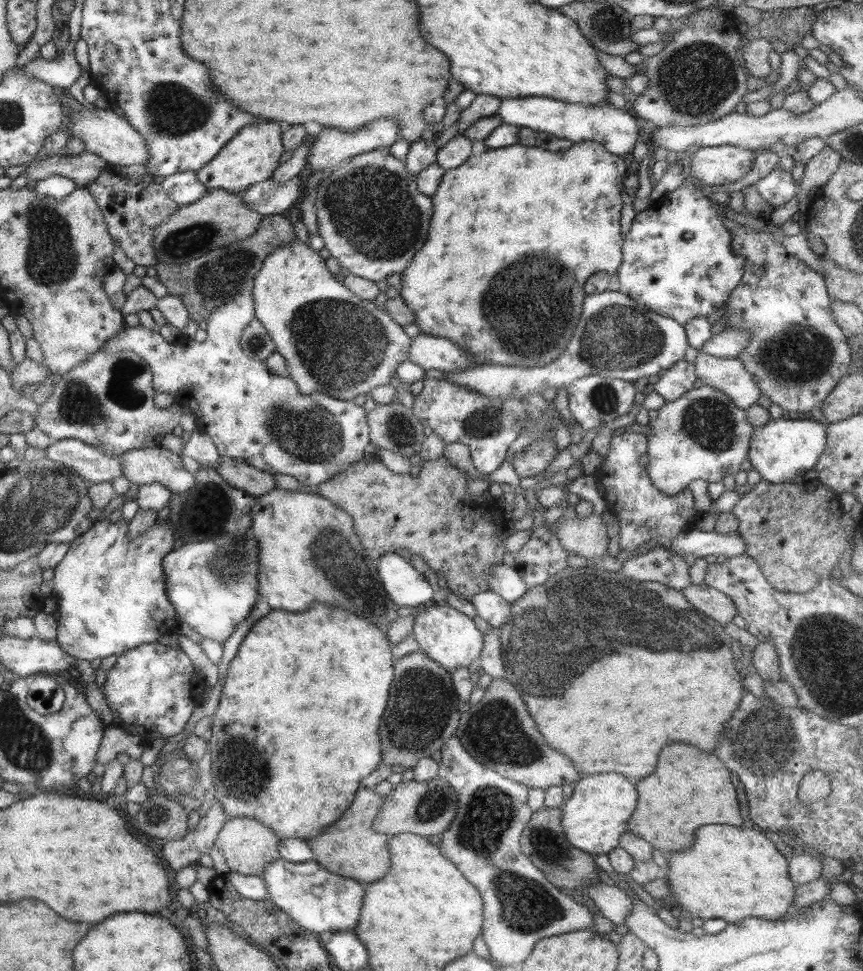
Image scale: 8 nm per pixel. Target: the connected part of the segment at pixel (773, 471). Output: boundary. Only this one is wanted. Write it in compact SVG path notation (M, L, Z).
M811 419L768 420L754 427L747 457L751 468L757 470L760 478L780 484L791 482L795 476L803 476L807 469L813 469L825 445L826 426Z

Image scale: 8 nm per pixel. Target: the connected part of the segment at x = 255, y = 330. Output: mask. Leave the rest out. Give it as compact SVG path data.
M253 320L241 334L239 346L242 354L250 361L265 361L275 348L273 342L268 338L268 333L263 326Z

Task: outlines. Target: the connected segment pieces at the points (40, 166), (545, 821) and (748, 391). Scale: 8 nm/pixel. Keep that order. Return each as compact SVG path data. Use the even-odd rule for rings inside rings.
M87 151L69 157L53 154L43 160L30 162L23 174L29 185L51 175L59 175L73 180L79 187L87 187L107 165L107 161Z
M557 808L533 810L531 818L523 826L519 838L520 851L529 858L531 864L538 868L554 887L567 888L567 890L584 895L583 888L587 884L600 882L597 869L595 869L592 855L571 847L571 844L567 843L563 827L561 827L561 814L561 809Z
M698 350L694 361L694 374L705 386L727 395L741 409L755 405L761 396L757 383L738 358L713 357Z

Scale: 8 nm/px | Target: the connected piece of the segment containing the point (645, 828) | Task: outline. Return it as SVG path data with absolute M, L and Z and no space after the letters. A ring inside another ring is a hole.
M669 744L661 748L655 772L637 782L637 804L627 820L626 830L649 842L655 850L677 852L693 840L695 828L703 824L739 826L739 806L735 788L729 780L729 770L709 754L687 744Z

